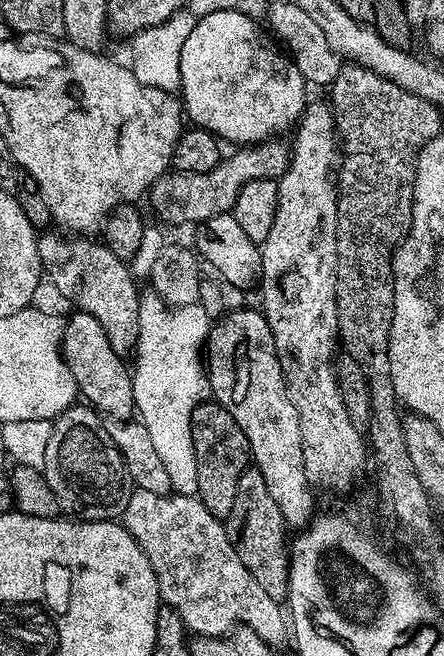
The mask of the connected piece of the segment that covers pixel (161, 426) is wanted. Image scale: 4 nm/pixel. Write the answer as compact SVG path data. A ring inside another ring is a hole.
M153 290L145 291L141 295L140 310L142 318L134 352L136 362L132 364L136 412L141 423L149 431L150 439L157 449L157 455L161 456L166 474L170 476L173 491L177 495L197 495L198 466L197 454L193 446L192 418L197 406L205 403L211 395L208 374L204 365L204 349L207 345L212 318L201 303L174 308L167 305Z

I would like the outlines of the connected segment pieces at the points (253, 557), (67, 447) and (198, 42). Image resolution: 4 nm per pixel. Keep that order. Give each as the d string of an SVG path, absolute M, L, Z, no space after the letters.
M249 466L238 480L231 519L236 520L236 553L238 558L242 558L242 566L254 574L254 582L258 582L270 598L283 601L288 595L290 532L282 518L282 510L278 510L278 502L274 502L262 474L255 466Z
M76 402L56 417L46 446L44 481L54 490L61 509L82 520L116 520L123 517L134 491L118 446L104 425L105 417L84 402Z
M218 10L218 13L220 16L206 14L199 17L186 42L182 42L178 92L187 119L195 127L205 128L221 141L229 140L232 146L261 144L263 140L279 137L284 134L280 132L286 131L288 127L291 129L303 116L309 99L309 85L302 78L291 56L281 51L267 35L256 36L256 30L261 25L257 24L255 28L252 25L257 21L248 24L250 17L244 20L246 14L232 16L234 10Z

